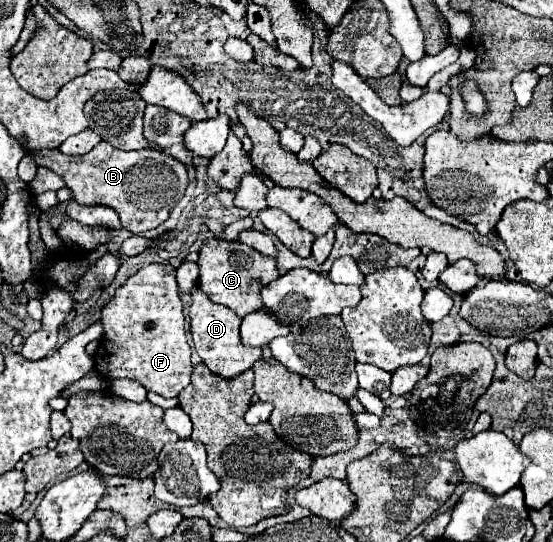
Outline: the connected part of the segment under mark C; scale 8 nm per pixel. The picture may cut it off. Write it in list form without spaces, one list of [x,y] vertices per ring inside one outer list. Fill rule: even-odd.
[[[209,238],[199,250],[199,288],[217,304],[223,304],[237,312],[237,316],[245,316],[263,308],[259,298],[259,290],[267,286],[271,280],[279,278],[277,262],[245,246],[241,242],[227,242],[219,238]]]

